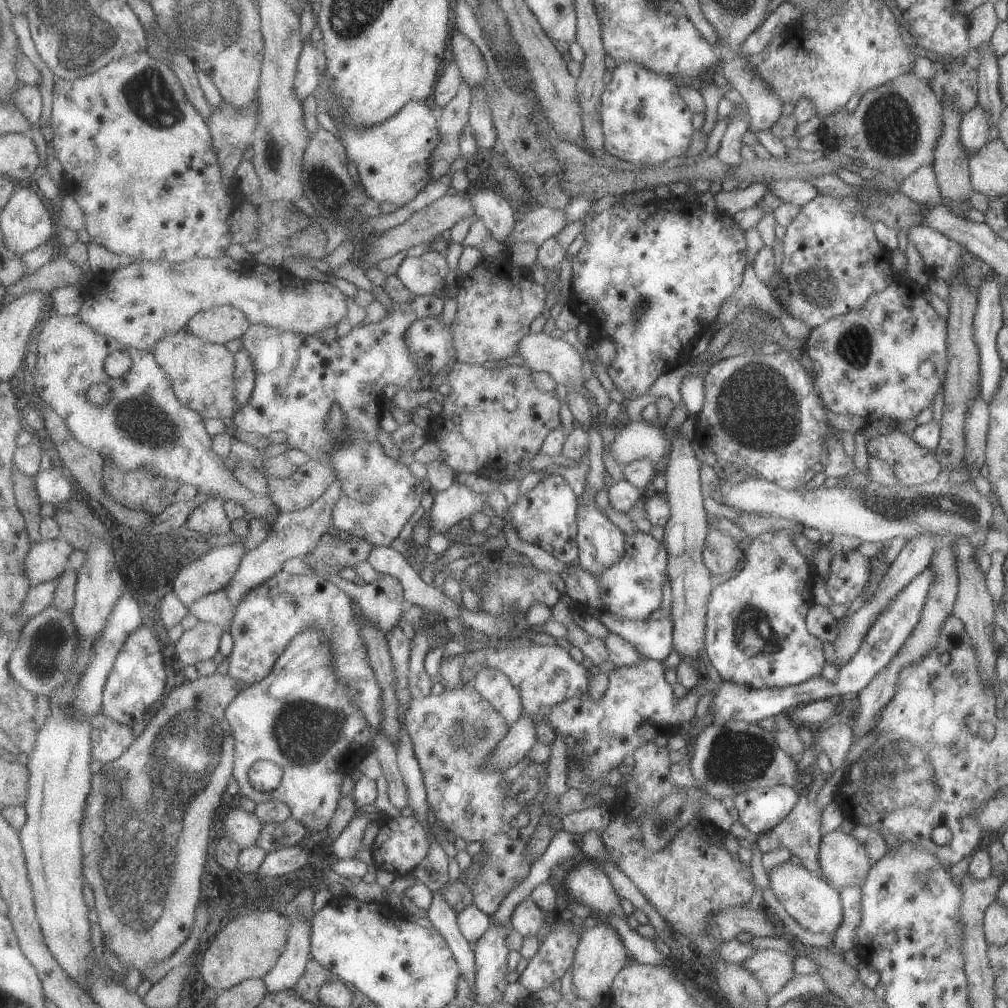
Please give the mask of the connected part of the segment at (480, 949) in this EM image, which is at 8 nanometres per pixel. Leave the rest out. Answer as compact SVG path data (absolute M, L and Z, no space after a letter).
M491 926L476 949L478 963L477 996L473 1002L491 1006L495 1002L506 1001L506 992L512 984L510 980L510 946L508 936L511 928Z

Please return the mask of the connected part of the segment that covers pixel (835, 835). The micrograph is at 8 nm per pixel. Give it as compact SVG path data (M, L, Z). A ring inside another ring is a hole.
M832 831L821 838L819 852L822 878L836 890L844 886L862 888L868 880L870 858L862 842L846 834Z

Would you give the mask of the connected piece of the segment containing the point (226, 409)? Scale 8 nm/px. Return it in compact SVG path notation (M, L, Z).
M186 326L186 329L160 340L154 352L158 362L170 374L176 394L182 402L186 402L186 406L198 411L205 419L235 418L241 410L236 398L236 354L226 346L206 342Z

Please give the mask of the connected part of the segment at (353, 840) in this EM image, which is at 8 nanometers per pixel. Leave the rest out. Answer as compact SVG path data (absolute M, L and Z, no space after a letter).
M360 813L356 820L352 821L352 826L345 830L338 840L332 842L333 852L342 859L354 858L360 855L360 850L364 848L364 838L366 838L366 828L370 826L373 820L381 820L386 818L384 814L377 813Z

